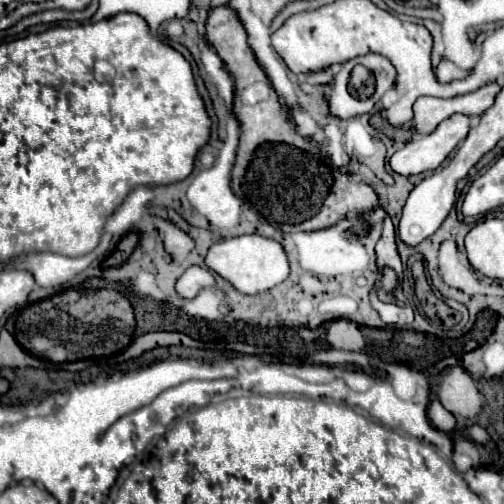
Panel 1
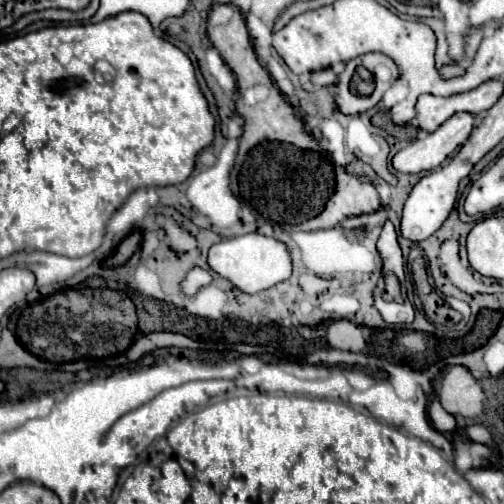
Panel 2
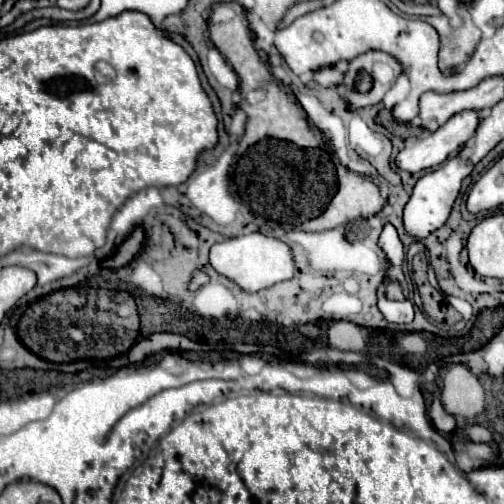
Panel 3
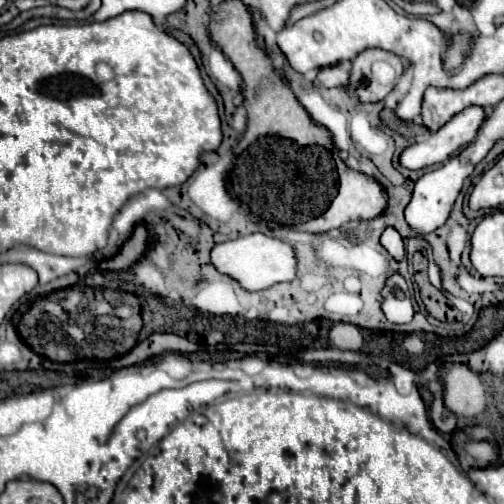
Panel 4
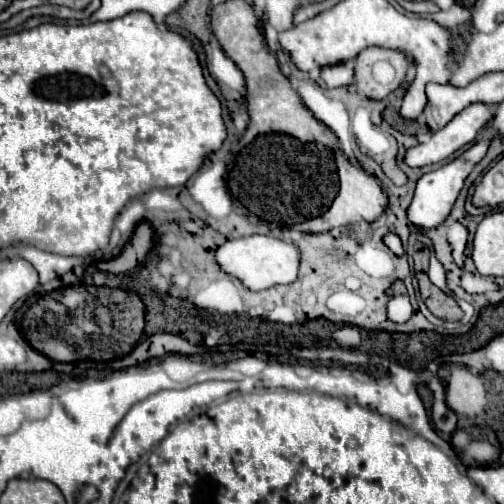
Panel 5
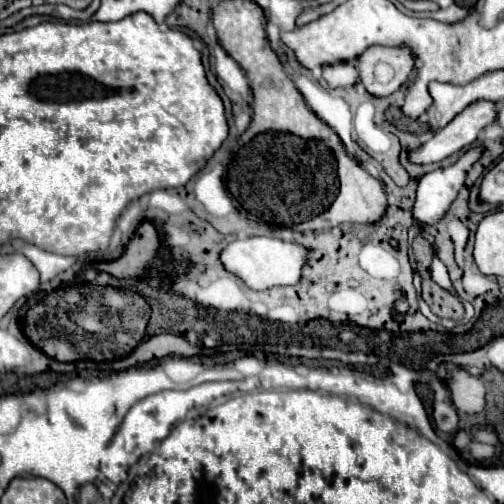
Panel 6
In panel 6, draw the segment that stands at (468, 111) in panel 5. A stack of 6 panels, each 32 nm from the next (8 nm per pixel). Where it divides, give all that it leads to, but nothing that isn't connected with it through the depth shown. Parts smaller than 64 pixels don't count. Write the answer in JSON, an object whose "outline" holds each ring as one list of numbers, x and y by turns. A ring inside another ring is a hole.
{"outline":[[474,102,464,112,456,114,452,122,448,122,444,128,436,130,434,136,418,146,416,150,408,152,408,160,412,164,432,164,448,158,450,154,472,146,482,128,492,124,496,120,496,104,494,102]]}

